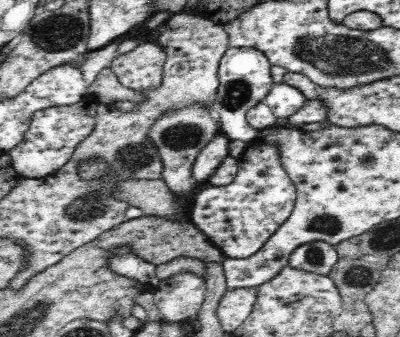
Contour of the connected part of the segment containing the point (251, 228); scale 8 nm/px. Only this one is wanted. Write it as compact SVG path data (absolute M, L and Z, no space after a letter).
M256 138L243 144L238 166L238 172L233 176L231 183L221 186L210 183L210 186L204 186L196 194L190 222L206 234L226 258L245 259L256 254L268 242L272 234L280 228L280 225L286 222L293 211L297 191L281 161L279 144L275 142L266 142L261 138Z

